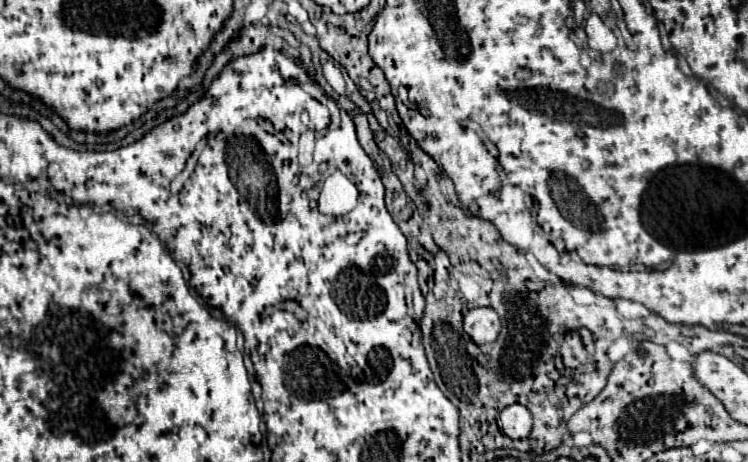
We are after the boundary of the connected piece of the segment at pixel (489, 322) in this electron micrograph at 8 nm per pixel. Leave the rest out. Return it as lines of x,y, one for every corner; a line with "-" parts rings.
476,307
464,315
464,331
476,345
494,343
500,333
500,317
490,307

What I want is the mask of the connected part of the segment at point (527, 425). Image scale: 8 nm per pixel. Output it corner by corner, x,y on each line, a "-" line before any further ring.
508,405
506,409
502,409
502,413
498,415
498,427
510,437
510,439
526,439
530,435
532,429
532,415
530,411
520,405

